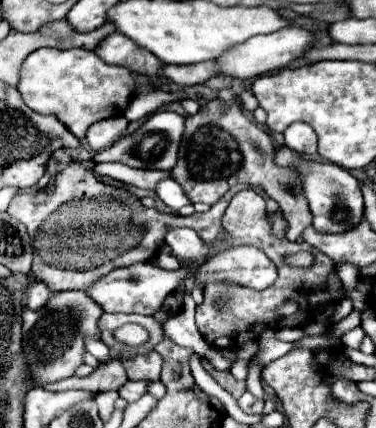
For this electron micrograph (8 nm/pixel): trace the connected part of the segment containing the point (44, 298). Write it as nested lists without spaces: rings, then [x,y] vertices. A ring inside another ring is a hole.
[[[36,281],[27,289],[29,293],[27,306],[29,309],[37,310],[48,302],[48,288],[42,281]]]

